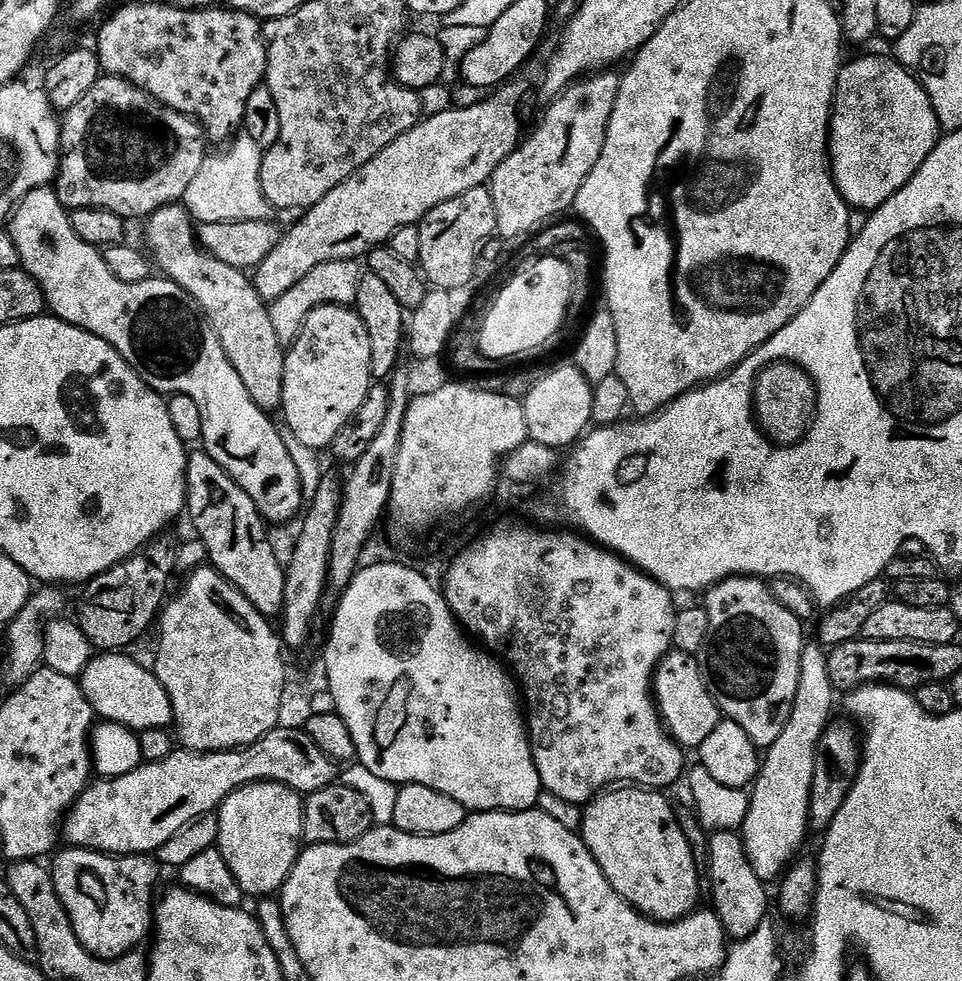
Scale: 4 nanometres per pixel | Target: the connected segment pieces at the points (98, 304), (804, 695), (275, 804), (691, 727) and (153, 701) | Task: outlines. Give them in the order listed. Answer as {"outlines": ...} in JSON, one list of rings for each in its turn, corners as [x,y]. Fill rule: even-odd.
{"outlines":[[[[51,187],[30,190],[30,194],[26,194],[26,198],[22,198],[20,203],[16,205],[16,211],[12,213],[6,227],[8,233],[14,238],[14,246],[18,246],[20,267],[24,271],[29,272],[38,282],[38,286],[44,295],[47,311],[51,315],[57,316],[60,320],[65,320],[68,324],[85,328],[90,334],[101,336],[107,344],[114,346],[118,350],[118,354],[122,354],[125,362],[142,378],[142,382],[146,382],[161,396],[165,398],[169,396],[189,396],[194,398],[194,403],[198,405],[198,411],[202,414],[203,451],[208,452],[210,458],[214,458],[214,462],[218,462],[218,466],[222,466],[222,470],[226,470],[226,474],[230,474],[230,478],[234,478],[234,482],[238,482],[238,486],[242,486],[242,490],[246,490],[246,494],[250,494],[250,498],[256,504],[260,515],[264,517],[269,525],[284,524],[287,520],[294,519],[296,515],[296,519],[301,515],[302,509],[306,504],[306,497],[302,490],[298,466],[294,466],[294,458],[290,458],[288,440],[285,437],[280,437],[279,430],[272,425],[273,417],[269,413],[262,411],[254,402],[254,398],[250,398],[249,392],[246,391],[246,386],[242,383],[242,378],[238,378],[238,370],[234,370],[234,366],[230,366],[230,358],[226,358],[226,350],[222,350],[222,342],[216,336],[216,331],[205,320],[204,313],[200,310],[200,305],[194,303],[192,296],[186,294],[186,290],[182,290],[182,286],[178,286],[173,280],[167,278],[153,278],[146,282],[134,282],[133,284],[130,282],[118,282],[118,278],[114,278],[114,274],[110,274],[110,266],[106,266],[103,251],[90,246],[86,242],[82,242],[82,238],[78,238],[78,234],[74,234],[74,226],[72,225],[69,209],[65,208]]],[[[809,643],[802,654],[798,694],[794,694],[794,706],[790,718],[786,718],[786,730],[782,730],[778,742],[766,750],[760,773],[751,785],[752,797],[744,816],[744,849],[754,866],[754,874],[765,882],[776,882],[783,877],[789,865],[801,855],[800,847],[810,833],[808,815],[816,751],[822,734],[833,723],[832,707],[836,704],[836,696],[838,692],[832,687],[828,669],[828,652],[819,643]]],[[[247,784],[230,794],[218,809],[220,829],[216,843],[230,874],[238,878],[245,897],[272,898],[283,888],[302,851],[304,800],[284,784]]],[[[669,651],[656,667],[654,703],[660,710],[660,718],[665,728],[684,750],[700,749],[702,742],[710,738],[710,734],[720,725],[722,719],[720,707],[710,694],[708,681],[697,657],[685,652]]],[[[123,651],[93,655],[90,666],[86,666],[86,670],[78,677],[78,683],[86,694],[93,713],[101,721],[120,724],[137,734],[146,730],[168,728],[173,723],[172,703],[162,682],[158,682],[155,671],[151,667],[143,668]]]]}

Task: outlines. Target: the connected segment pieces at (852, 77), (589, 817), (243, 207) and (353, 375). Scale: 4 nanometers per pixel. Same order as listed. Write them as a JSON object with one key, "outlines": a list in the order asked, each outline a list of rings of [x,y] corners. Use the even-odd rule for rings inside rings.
{"outlines":[[[[860,56],[841,67],[827,155],[832,179],[849,209],[875,210],[894,198],[941,139],[942,129],[926,90],[899,60]]],[[[620,786],[605,791],[597,795],[596,799],[588,801],[578,832],[610,886],[614,886],[614,890],[627,904],[650,920],[675,922],[697,911],[702,876],[696,871],[696,859],[690,842],[686,842],[686,834],[682,834],[676,808],[664,796],[667,795],[663,791],[639,786]]],[[[240,134],[215,156],[209,155],[202,162],[202,170],[190,182],[182,201],[193,221],[200,224],[210,222],[254,222],[267,220],[274,209],[269,204],[266,194],[262,194],[262,158],[264,152],[254,142],[254,138]]],[[[327,304],[321,308],[315,308],[306,318],[306,322],[302,326],[300,336],[287,349],[284,357],[284,377],[282,378],[282,402],[279,411],[284,412],[284,420],[288,423],[291,439],[302,442],[302,446],[310,446],[317,450],[331,449],[334,438],[338,438],[338,430],[342,430],[342,426],[346,426],[346,422],[350,422],[350,418],[354,418],[354,414],[358,414],[358,406],[362,406],[362,402],[366,402],[366,394],[371,390],[374,381],[372,379],[372,367],[370,366],[370,334],[366,334],[366,326],[362,322],[362,318],[351,307],[342,304]]]]}

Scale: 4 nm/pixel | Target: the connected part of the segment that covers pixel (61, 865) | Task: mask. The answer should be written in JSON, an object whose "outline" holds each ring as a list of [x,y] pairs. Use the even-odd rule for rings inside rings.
{"outline":[[[65,847],[65,852],[57,851],[51,857],[50,871],[54,890],[78,934],[78,942],[99,960],[117,960],[128,952],[135,952],[144,939],[149,939],[154,928],[154,899],[152,891],[160,880],[162,868],[151,855],[110,856],[106,852],[96,852],[92,848]]]}

